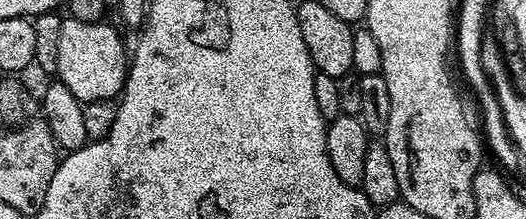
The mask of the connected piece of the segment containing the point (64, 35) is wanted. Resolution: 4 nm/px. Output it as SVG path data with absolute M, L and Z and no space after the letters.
M66 16L59 27L59 63L56 76L75 95L75 99L86 103L90 101L113 101L125 88L125 75L129 71L127 60L127 45L121 42L121 37L105 21L95 23L79 23L79 19Z

